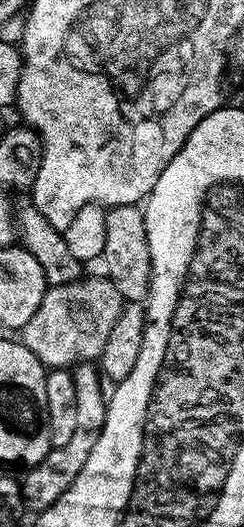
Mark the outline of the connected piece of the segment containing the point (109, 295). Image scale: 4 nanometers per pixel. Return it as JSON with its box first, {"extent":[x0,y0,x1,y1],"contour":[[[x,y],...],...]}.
{"extent":[18,276,122,368],"contour":[[[81,276],[76,282],[49,286],[38,312],[18,332],[24,343],[46,368],[70,368],[99,359],[122,309],[122,299],[107,276]]]}

